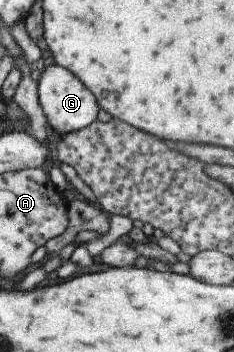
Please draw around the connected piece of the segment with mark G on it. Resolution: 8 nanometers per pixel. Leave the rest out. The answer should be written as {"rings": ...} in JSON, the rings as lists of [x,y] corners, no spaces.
{"rings":[[[55,63],[48,65],[40,73],[39,80],[36,82],[36,90],[40,108],[44,113],[47,131],[49,131],[48,144],[50,144],[49,141],[55,141],[67,132],[77,131],[96,119],[99,107],[90,89],[75,75],[71,75],[67,69],[63,69]]]}

